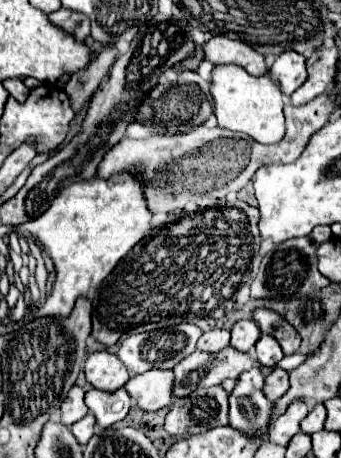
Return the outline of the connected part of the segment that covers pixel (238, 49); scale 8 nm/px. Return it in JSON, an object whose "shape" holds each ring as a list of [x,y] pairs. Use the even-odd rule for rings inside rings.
{"shape":[[[215,36],[203,46],[203,50],[205,50],[205,58],[211,64],[239,64],[251,76],[263,76],[269,72],[269,66],[265,64],[265,56],[255,52],[249,44],[243,44],[241,40]]]}

